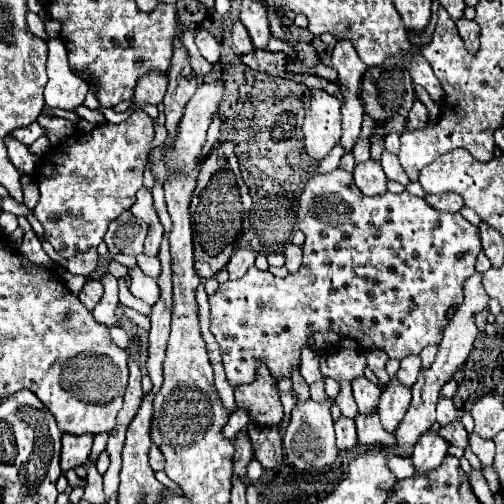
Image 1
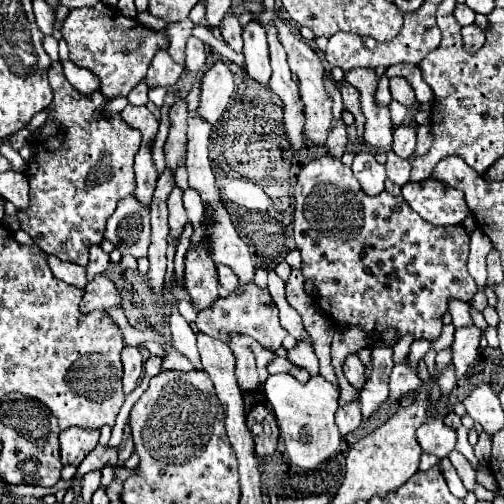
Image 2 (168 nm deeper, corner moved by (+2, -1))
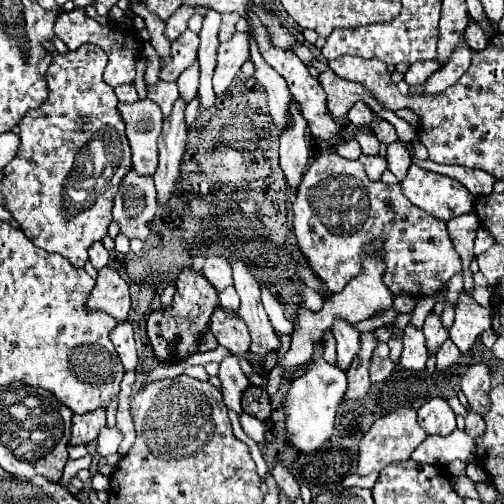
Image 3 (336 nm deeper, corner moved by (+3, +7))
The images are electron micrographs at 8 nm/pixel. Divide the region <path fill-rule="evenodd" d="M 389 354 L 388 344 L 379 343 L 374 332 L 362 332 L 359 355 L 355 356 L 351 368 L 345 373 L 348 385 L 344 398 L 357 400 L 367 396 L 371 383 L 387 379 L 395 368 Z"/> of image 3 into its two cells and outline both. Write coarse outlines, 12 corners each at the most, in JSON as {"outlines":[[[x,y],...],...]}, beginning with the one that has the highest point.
{"outlines":[[[360,334],[359,355],[348,368],[346,399],[367,396],[379,341]],[[379,343],[373,352],[370,381],[387,379],[395,368],[388,344]]]}

